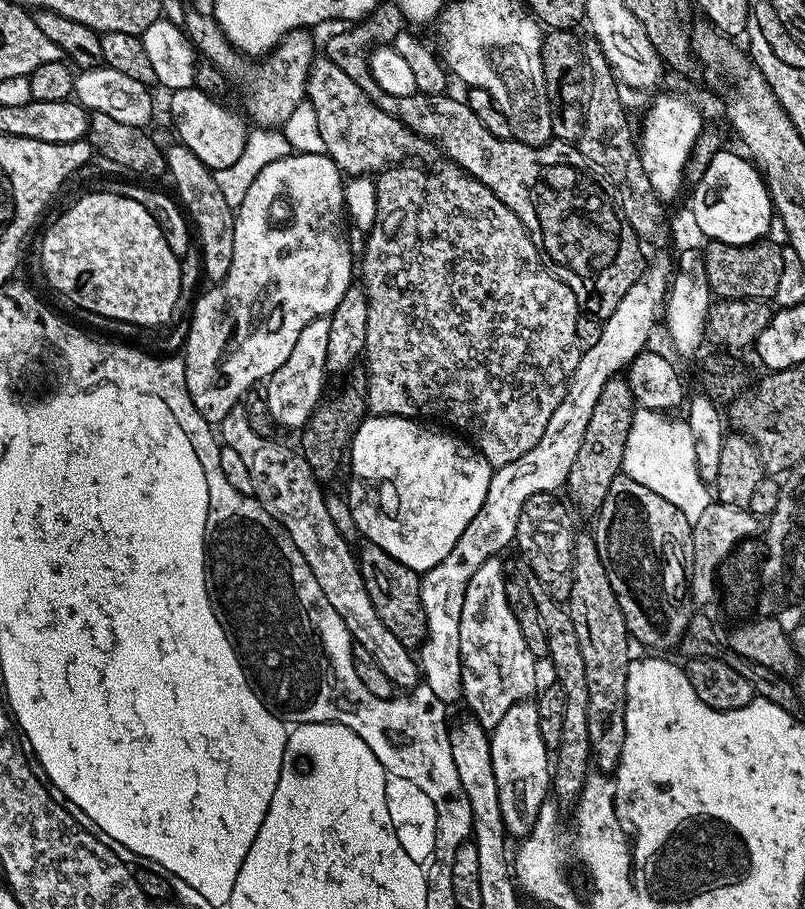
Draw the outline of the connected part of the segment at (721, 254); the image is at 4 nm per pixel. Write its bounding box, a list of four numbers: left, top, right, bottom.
[702,239,782,300]

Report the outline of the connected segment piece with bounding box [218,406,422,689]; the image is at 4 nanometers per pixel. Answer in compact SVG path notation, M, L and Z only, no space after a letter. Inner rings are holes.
M242 406L230 410L230 414L220 420L218 436L223 447L236 451L242 462L246 462L246 470L250 470L255 503L263 506L264 510L285 528L288 539L294 542L294 546L298 546L314 578L318 578L318 586L322 586L326 602L330 602L330 606L338 610L353 641L366 646L366 650L374 654L374 662L382 666L386 678L390 678L390 682L397 689L412 688L416 683L419 685L422 673L417 657L398 642L398 638L386 628L375 612L360 572L357 553L348 549L348 544L344 541L347 540L345 533L340 532L338 526L334 526L334 518L330 518L326 492L323 492L325 489L316 480L301 453L295 447L292 449L279 444L279 439L254 434L250 418Z

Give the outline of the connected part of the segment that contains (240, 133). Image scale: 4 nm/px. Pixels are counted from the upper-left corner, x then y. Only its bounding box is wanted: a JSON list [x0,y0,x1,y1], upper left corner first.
[168,86,246,169]

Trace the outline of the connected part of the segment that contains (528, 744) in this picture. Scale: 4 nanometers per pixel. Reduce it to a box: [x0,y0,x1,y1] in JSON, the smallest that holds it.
[490,702,553,838]

